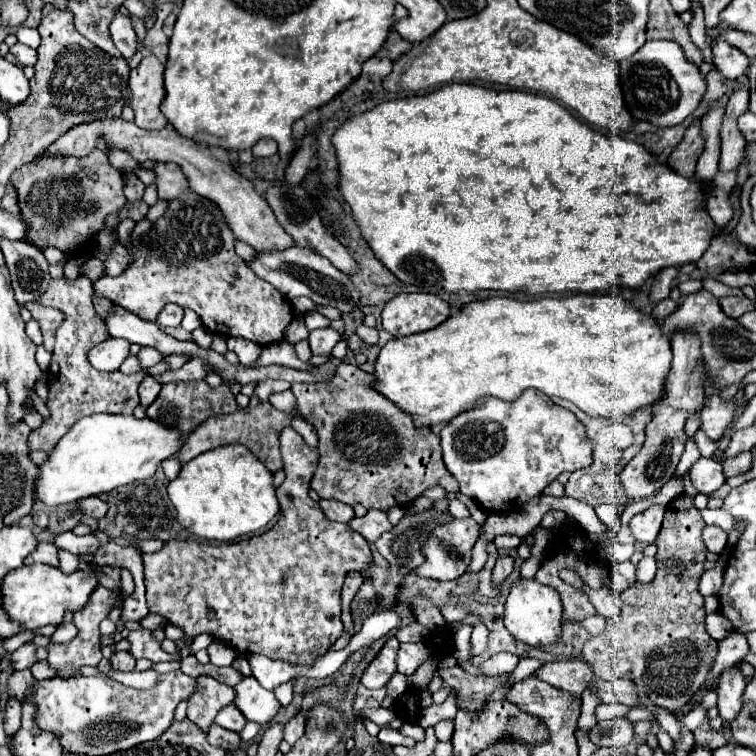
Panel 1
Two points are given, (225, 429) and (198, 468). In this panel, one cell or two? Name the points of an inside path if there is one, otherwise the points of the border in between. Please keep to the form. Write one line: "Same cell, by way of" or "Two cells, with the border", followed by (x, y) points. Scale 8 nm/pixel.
Two cells, with the border (181, 465), (187, 464), (196, 456), (210, 450), (215, 450), (220, 446), (241, 444), (249, 448), (274, 473)

